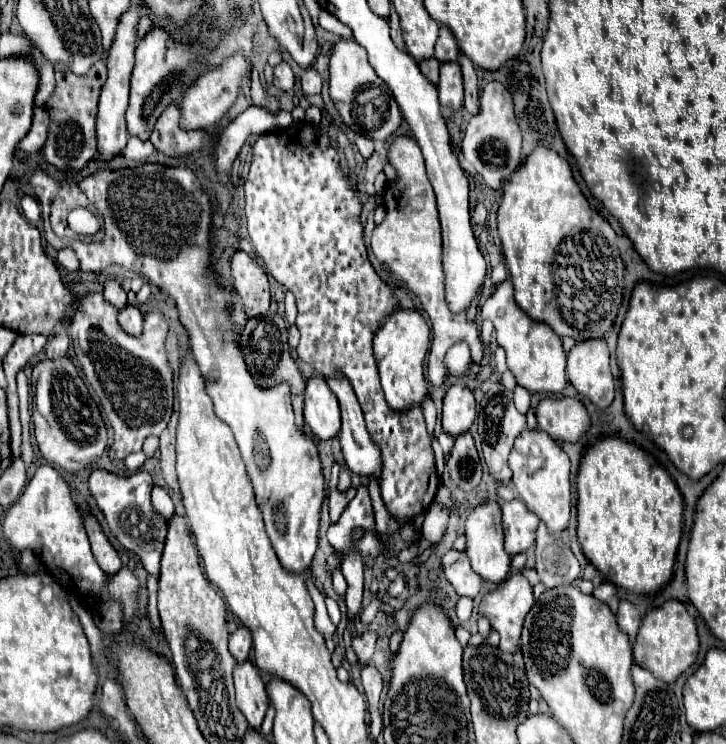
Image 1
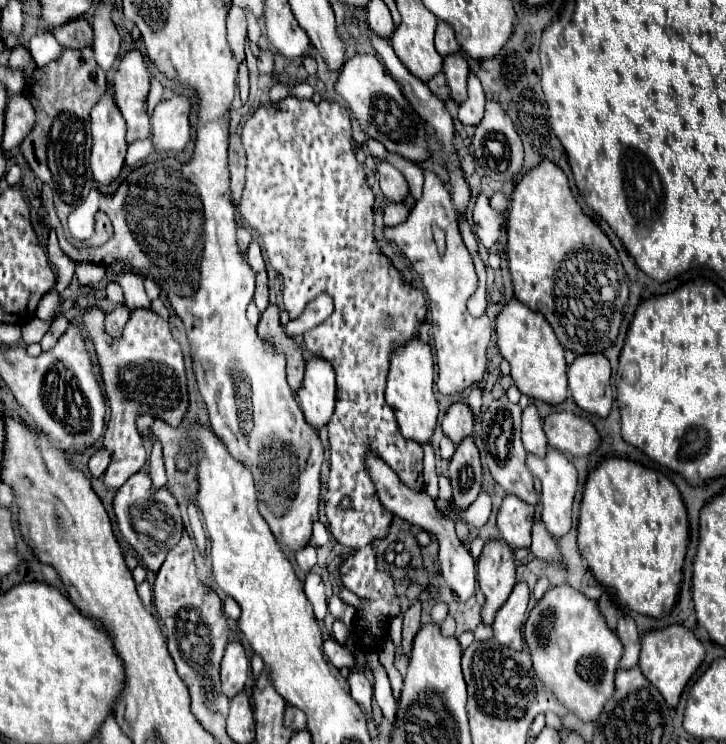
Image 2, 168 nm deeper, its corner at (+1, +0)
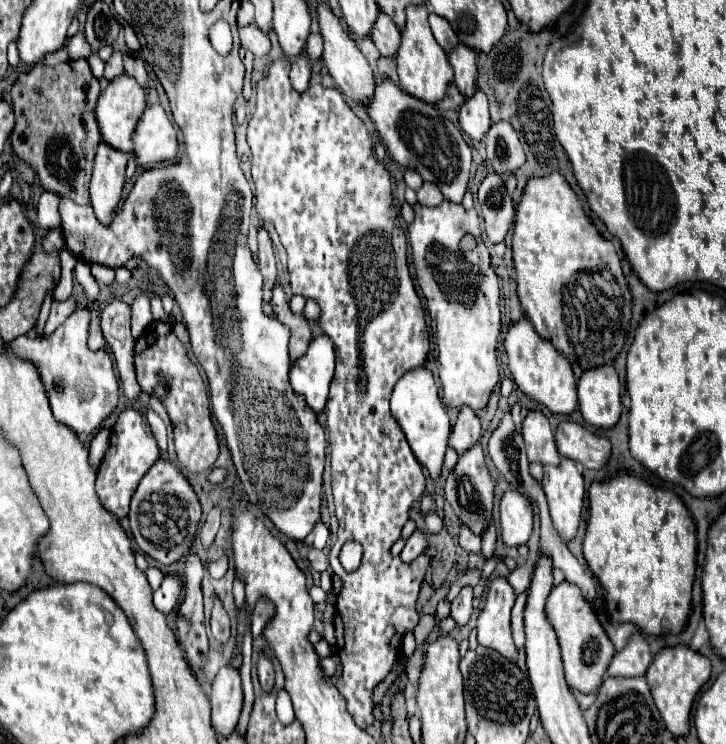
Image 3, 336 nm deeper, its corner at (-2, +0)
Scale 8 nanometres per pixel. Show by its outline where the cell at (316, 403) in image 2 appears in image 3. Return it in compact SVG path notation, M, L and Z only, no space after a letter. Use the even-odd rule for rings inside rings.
M326 336L310 342L304 358L296 360L290 368L290 382L296 394L304 396L306 404L320 414L328 400L328 386L334 376L334 348Z

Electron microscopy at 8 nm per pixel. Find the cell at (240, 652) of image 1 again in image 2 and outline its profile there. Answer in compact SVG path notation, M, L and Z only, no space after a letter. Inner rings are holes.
M239 642L227 644L219 676L221 676L221 692L225 692L229 700L245 688L249 676L249 658Z

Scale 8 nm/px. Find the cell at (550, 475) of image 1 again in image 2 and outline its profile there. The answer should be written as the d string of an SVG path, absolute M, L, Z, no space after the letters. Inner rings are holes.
M549 450L545 458L539 458L539 456L529 454L527 456L527 464L529 464L533 476L539 478L541 480L541 486L543 486L543 490L541 490L541 506L543 506L541 508L541 518L543 518L547 530L555 538L561 538L571 528L571 506L573 506L573 496L575 496L577 482L579 482L577 480L579 478L577 476L577 470L575 470L573 462L565 454L561 454L557 450Z

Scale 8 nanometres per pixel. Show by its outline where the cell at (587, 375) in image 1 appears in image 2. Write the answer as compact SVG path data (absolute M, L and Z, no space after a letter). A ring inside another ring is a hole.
M583 354L575 358L567 374L575 404L589 414L607 418L613 404L609 360L603 354Z

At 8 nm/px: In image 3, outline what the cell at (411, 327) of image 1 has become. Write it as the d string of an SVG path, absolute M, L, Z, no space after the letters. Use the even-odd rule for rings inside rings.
M426 364L420 368L412 368L412 372L408 370L398 380L398 384L394 386L394 392L392 392L390 408L392 408L394 420L398 422L398 426L406 434L408 444L410 444L412 452L416 454L416 458L420 460L420 464L428 470L428 474L432 478L438 478L440 468L442 468L442 460L444 460L444 452L448 448L450 418L444 410L444 404L440 402L434 376Z

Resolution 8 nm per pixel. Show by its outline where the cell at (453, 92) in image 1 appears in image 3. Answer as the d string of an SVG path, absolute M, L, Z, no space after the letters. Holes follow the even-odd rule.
M458 44L448 54L448 60L454 68L454 84L464 98L472 96L476 90L476 52L464 44Z

